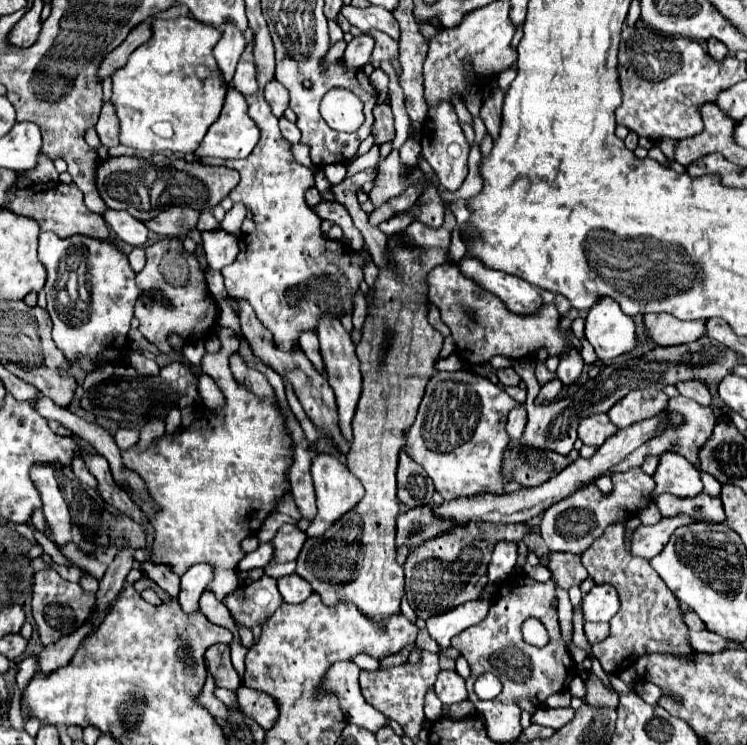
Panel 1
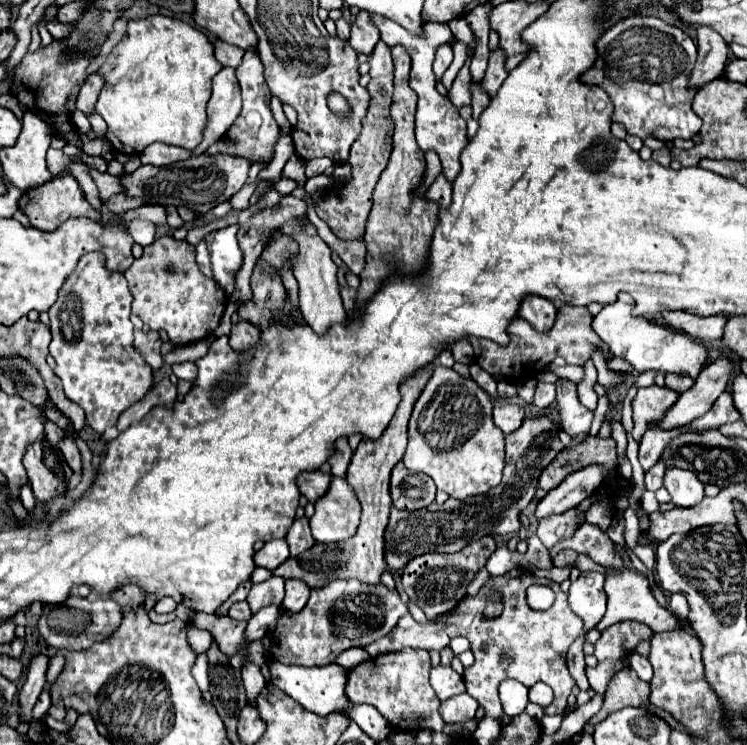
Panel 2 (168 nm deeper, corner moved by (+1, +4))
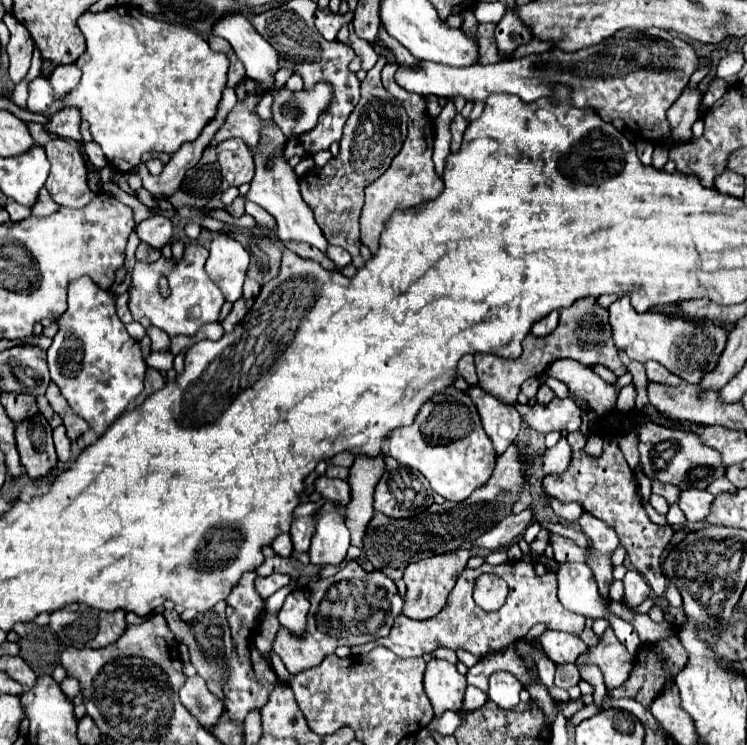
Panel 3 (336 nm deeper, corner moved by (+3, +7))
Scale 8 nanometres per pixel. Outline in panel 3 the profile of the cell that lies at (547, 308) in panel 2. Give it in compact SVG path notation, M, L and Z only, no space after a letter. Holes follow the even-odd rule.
M551 311L547 317L543 317L541 321L537 321L531 327L531 333L535 337L545 337L545 335L549 335L557 327L557 321L559 321L559 311Z

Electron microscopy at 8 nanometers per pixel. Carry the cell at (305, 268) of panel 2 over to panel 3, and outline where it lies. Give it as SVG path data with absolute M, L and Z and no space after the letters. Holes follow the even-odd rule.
M273 121L261 123L261 137L259 137L257 147L253 147L255 177L251 181L251 189L247 193L247 199L261 205L269 215L275 217L279 239L283 239L283 241L295 239L295 241L311 243L317 249L325 251L329 243L323 237L319 225L315 223L313 211L309 209L309 205L305 205L305 201L299 193L299 179L297 179L293 167L285 159L285 143L287 143L287 137L283 135L283 131Z

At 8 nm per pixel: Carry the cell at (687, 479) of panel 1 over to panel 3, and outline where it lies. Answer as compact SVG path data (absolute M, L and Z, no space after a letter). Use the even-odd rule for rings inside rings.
M689 489L689 491L681 491L679 507L683 509L687 521L699 523L699 521L705 521L705 517L709 515L709 509L711 509L713 499L715 499L715 497L713 497L709 491Z

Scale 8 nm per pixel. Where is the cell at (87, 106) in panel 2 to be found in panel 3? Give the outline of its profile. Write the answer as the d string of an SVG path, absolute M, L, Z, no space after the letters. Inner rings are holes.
M61 109L53 115L49 115L47 123L43 125L43 129L55 137L65 137L65 139L75 139L81 141L81 133L79 133L79 123L81 117L77 113L77 109Z

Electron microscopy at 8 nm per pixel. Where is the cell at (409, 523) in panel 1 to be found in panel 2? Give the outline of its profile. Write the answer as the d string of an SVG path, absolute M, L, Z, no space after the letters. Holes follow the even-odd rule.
M531 414L523 420L523 424L515 432L505 436L507 464L499 488L493 488L487 494L467 500L449 498L441 506L431 504L429 508L421 508L415 512L403 512L393 508L385 532L385 560L389 570L401 570L411 558L427 552L457 552L469 542L475 542L487 534L495 536L495 534L519 532L517 516L533 500L541 470L557 456L557 452L563 450L559 440L561 428L551 424L553 420L549 416Z

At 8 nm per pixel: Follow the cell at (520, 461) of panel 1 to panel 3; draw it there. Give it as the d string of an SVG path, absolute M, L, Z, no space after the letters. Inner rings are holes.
M579 431L569 433L567 441L573 449L571 465L561 475L547 475L543 479L543 491L563 503L577 501L577 503L581 503L585 513L591 513L597 519L609 523L617 531L621 545L627 549L627 555L629 555L633 567L647 579L653 593L657 597L661 597L665 593L665 585L667 585L667 579L665 579L665 573L661 567L661 555L673 537L673 527L669 527L669 525L659 527L649 521L649 517L641 505L641 499L637 495L637 483L635 483L633 471L629 469L627 461L623 459L617 439L605 439L605 451L599 459L593 459L583 451L585 435L581 435Z

